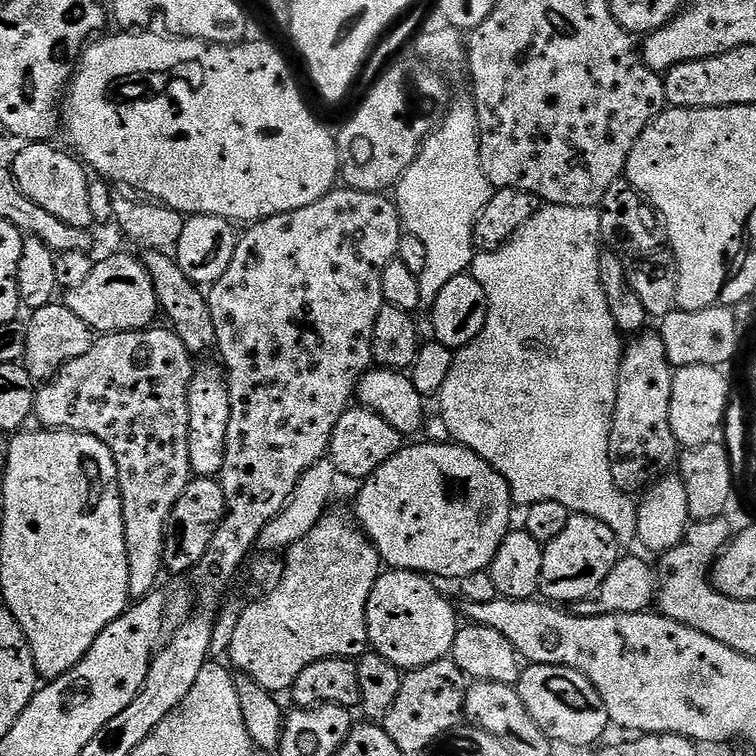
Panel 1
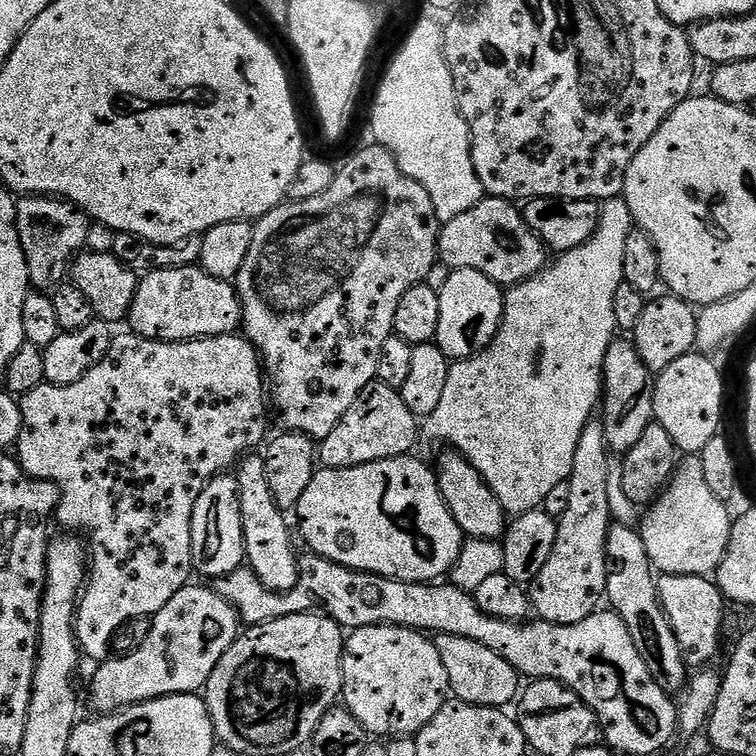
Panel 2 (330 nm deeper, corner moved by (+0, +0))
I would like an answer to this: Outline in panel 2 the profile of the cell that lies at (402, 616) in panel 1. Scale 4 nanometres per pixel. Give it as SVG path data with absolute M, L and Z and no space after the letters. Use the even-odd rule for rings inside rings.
M375 624L357 628L347 633L344 641L344 691L343 707L347 708L364 729L376 738L395 738L397 736L415 737L416 733L442 710L450 696L446 666L438 658L435 643L423 631L414 628L400 628L396 624Z

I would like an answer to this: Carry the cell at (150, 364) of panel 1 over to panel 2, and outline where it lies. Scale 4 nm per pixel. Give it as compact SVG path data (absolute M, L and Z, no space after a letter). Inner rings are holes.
M120 334L113 335L108 356L102 358L102 362L98 362L98 366L94 366L94 370L82 374L82 378L78 378L78 382L70 382L69 384L50 384L45 382L39 384L34 390L23 393L23 395L19 397L20 409L22 410L22 434L20 435L19 442L16 443L14 452L20 461L20 465L24 468L24 473L32 477L33 480L49 480L51 484L57 484L59 486L60 504L56 507L54 520L55 523L58 522L64 527L61 529L69 530L76 534L85 534L84 532L88 532L88 536L86 535L86 548L90 553L90 567L86 573L86 587L81 591L80 599L76 606L76 642L80 646L81 653L83 653L87 659L89 656L90 659L96 660L95 662L103 662L109 659L110 653L112 652L112 639L123 624L130 622L134 618L156 616L158 610L162 610L162 606L166 606L166 602L170 602L170 598L174 598L174 594L178 594L178 590L188 587L194 576L194 569L192 567L192 515L194 514L194 502L198 502L198 494L202 494L202 490L207 486L209 480L214 479L215 476L227 473L229 469L239 461L241 456L259 449L270 436L270 431L268 432L270 396L266 391L266 373L262 367L260 353L257 352L256 347L243 335L206 336L199 340L147 340L145 336L137 336L135 334L127 335L128 336L120 336Z

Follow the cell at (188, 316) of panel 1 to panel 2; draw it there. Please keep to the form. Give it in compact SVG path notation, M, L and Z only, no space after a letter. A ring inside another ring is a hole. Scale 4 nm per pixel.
M245 454L234 468L242 506L242 530L247 567L264 585L275 592L288 592L300 577L298 551L292 545L292 532L288 529L285 509L278 506L274 490L270 490L270 478L266 478L266 462L263 455Z

